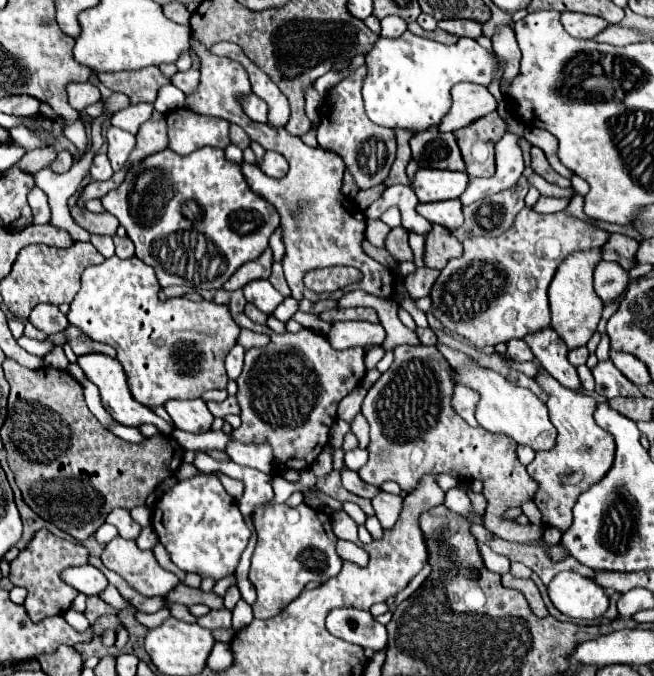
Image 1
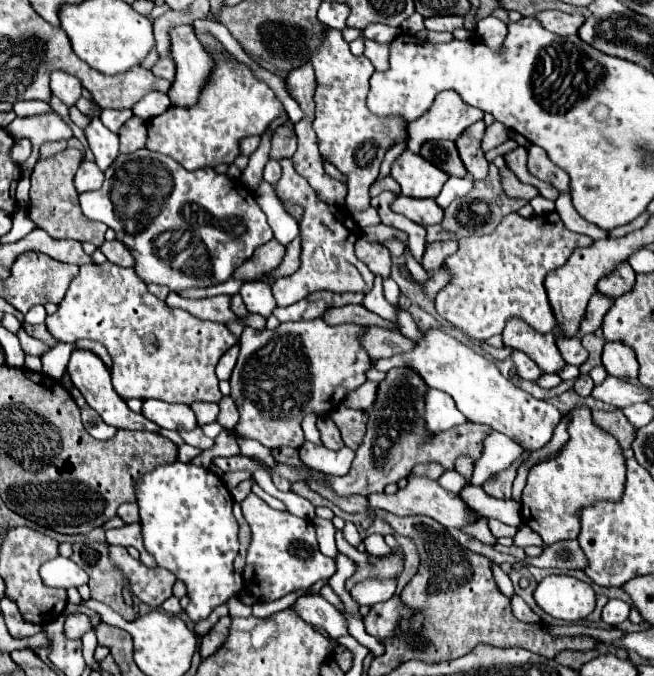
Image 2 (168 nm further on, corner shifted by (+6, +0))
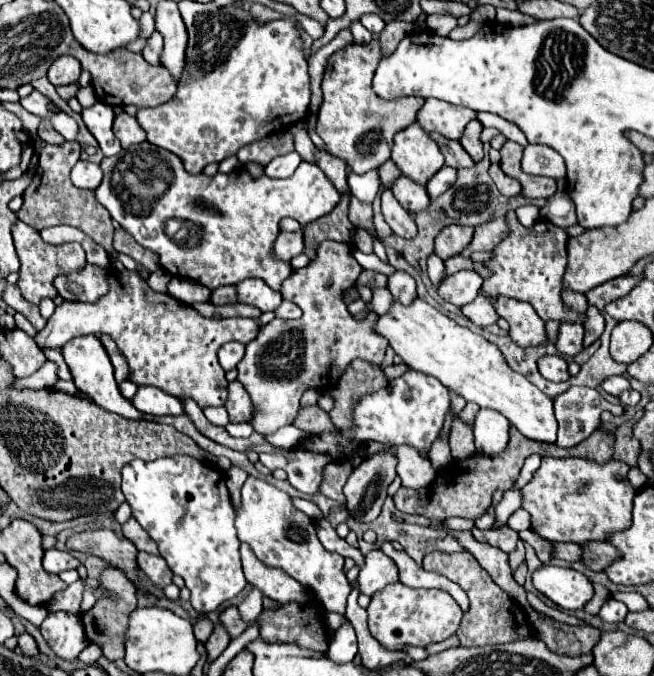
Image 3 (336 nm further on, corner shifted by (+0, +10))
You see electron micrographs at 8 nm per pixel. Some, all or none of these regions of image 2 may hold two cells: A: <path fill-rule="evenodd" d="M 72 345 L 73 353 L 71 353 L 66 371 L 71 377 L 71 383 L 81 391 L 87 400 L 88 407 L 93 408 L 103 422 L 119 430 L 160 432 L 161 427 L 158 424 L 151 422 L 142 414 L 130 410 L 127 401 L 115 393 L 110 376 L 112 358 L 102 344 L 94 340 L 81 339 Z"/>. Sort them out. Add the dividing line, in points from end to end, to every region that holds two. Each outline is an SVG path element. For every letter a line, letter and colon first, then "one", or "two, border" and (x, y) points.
A: two, border (73, 349), (92, 351), (109, 369)

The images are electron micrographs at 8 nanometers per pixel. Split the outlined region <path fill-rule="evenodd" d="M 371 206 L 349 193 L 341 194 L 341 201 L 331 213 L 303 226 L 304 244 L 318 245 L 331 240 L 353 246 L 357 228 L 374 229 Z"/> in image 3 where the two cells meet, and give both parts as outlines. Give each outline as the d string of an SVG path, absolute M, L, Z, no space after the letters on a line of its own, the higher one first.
M349 193L341 194L341 201L331 213L303 226L306 246L318 245L327 240L354 245L353 236L357 228L348 218L349 199Z
M350 194L348 218L353 226L362 229L374 229L372 221L372 204L361 202Z

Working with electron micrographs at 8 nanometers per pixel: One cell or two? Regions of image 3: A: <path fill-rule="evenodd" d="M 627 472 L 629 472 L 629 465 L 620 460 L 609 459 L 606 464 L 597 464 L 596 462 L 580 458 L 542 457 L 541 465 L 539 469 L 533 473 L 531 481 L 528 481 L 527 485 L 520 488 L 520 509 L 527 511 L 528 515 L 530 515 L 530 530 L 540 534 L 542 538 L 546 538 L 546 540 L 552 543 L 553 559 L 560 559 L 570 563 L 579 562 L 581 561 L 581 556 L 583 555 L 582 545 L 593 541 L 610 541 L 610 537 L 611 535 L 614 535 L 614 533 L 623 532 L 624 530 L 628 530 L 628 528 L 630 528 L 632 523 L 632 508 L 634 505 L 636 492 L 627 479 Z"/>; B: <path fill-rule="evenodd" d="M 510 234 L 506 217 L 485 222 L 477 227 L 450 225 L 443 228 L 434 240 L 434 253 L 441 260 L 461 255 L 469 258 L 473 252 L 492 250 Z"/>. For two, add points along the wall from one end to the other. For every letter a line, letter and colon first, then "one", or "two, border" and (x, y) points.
A: two, border (552, 543), (561, 541), (581, 545)
B: two, border (475, 227), (471, 242), (459, 254)

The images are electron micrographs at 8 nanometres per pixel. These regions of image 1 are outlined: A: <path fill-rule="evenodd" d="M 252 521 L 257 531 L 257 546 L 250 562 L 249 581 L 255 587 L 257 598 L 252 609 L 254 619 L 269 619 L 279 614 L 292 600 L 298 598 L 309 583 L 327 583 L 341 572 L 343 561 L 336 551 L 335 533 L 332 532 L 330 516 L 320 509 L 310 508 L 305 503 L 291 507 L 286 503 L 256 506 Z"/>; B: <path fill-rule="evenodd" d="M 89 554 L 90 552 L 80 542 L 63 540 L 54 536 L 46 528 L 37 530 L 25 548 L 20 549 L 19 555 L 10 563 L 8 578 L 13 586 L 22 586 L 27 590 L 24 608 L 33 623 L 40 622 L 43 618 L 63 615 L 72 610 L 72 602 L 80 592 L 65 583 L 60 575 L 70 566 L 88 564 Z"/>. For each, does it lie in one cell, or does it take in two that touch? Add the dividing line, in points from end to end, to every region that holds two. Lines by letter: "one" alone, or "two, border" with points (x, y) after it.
A: one
B: one

